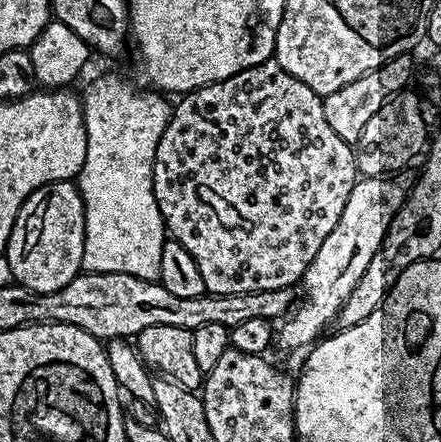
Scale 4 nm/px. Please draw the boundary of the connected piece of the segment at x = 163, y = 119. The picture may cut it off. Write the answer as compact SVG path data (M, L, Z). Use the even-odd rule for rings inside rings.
M99 77L89 82L87 90L81 93L87 146L77 184L85 203L83 269L89 273L124 273L146 281L159 279L165 226L155 202L153 163L157 143L169 123L173 105L162 92L147 89L134 89L119 77Z

